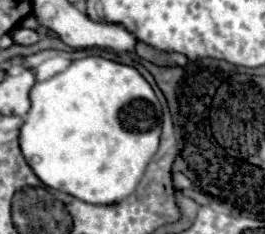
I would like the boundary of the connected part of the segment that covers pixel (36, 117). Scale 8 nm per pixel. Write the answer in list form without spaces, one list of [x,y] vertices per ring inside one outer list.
[[[87,56],[87,58],[81,58],[81,60],[75,60],[71,62],[71,66],[45,80],[45,82],[37,82],[31,90],[31,108],[27,112],[27,118],[21,126],[21,132],[19,132],[19,146],[21,146],[21,152],[27,160],[27,164],[31,166],[31,170],[35,172],[35,176],[49,188],[55,188],[55,190],[61,190],[65,194],[71,194],[75,196],[77,200],[81,202],[87,202],[87,204],[117,204],[121,200],[125,200],[133,190],[135,186],[139,184],[149,160],[153,158],[153,154],[157,152],[157,146],[159,146],[159,136],[161,136],[161,122],[159,122],[159,100],[153,92],[153,88],[147,84],[147,80],[131,66],[125,66],[125,64],[119,64],[119,62],[113,62],[113,60],[107,60],[107,58],[101,58],[101,56]]]

